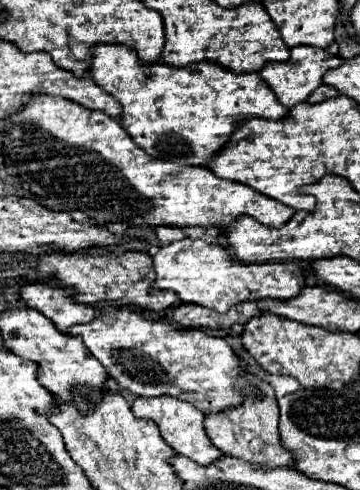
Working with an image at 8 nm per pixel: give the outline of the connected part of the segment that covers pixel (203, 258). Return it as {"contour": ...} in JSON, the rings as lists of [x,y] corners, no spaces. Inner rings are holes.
{"contour":[[[185,238],[159,248],[153,256],[155,264],[155,288],[173,290],[183,302],[227,312],[231,306],[245,300],[291,300],[305,288],[305,274],[295,262],[267,262],[267,264],[243,264],[219,244],[207,244],[203,240]]]}

